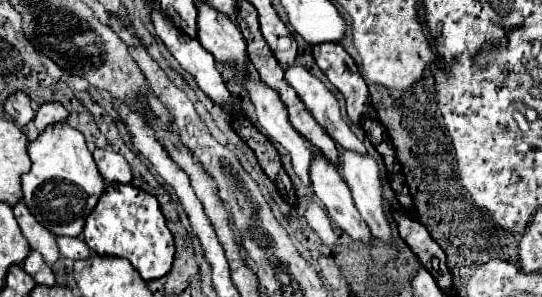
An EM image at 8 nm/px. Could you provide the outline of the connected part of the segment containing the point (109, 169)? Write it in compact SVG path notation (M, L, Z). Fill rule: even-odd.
M95 149L93 159L99 167L99 173L109 185L105 187L97 207L89 213L85 221L83 227L85 243L99 255L117 255L117 257L121 255L129 259L145 281L163 277L165 273L169 273L173 265L175 245L173 235L165 225L157 199L145 193L143 189L131 185L131 167L119 153Z

